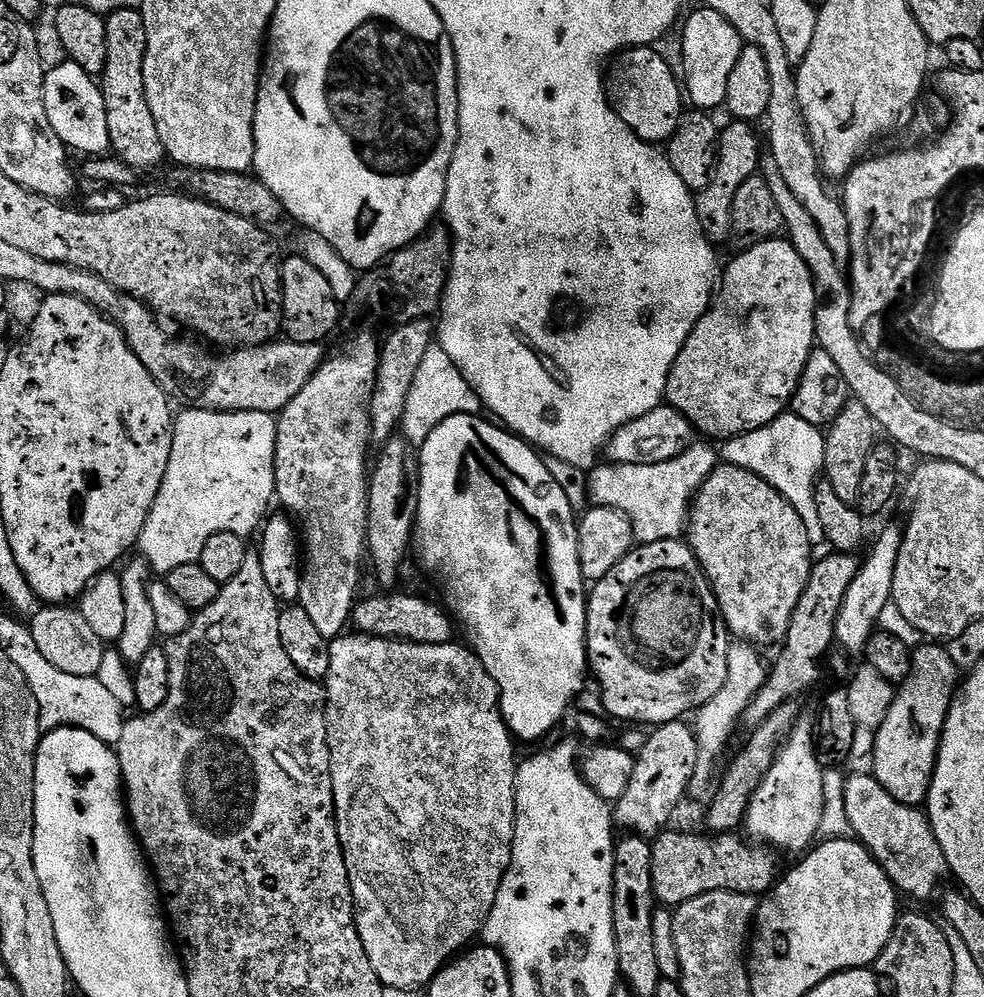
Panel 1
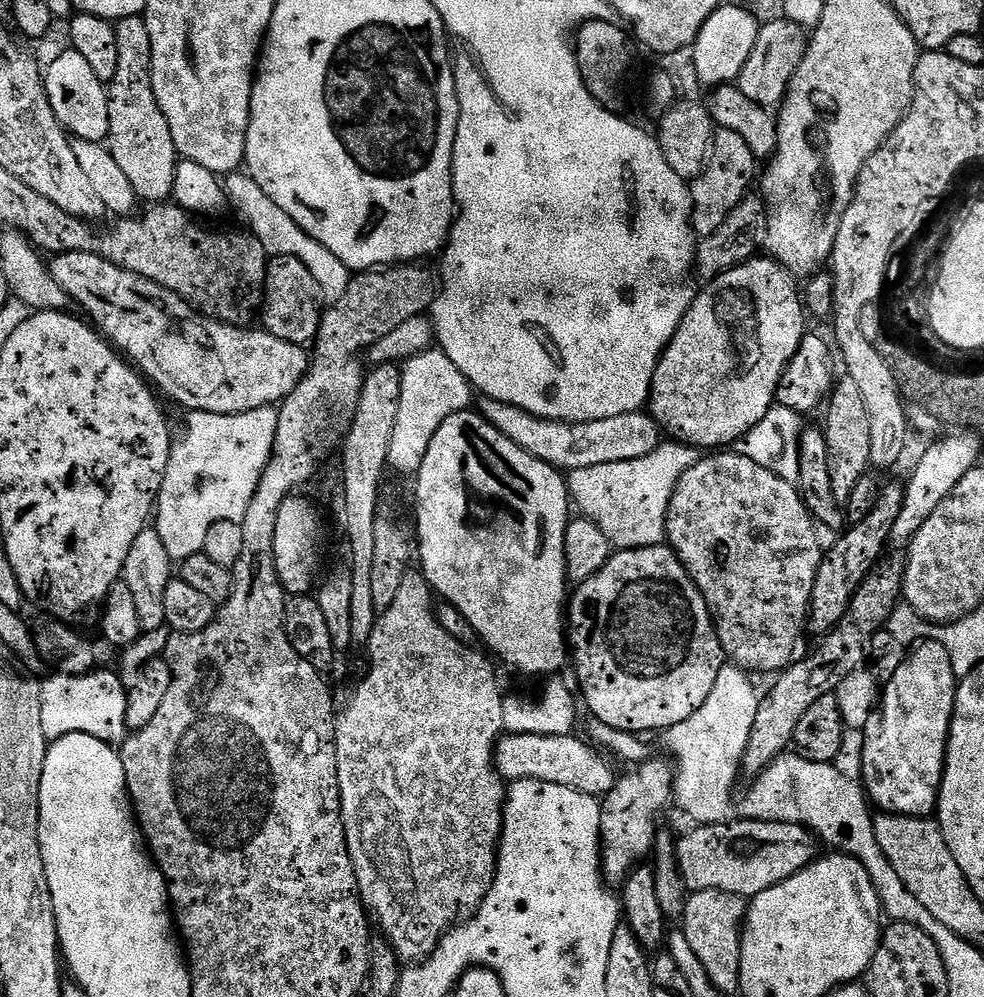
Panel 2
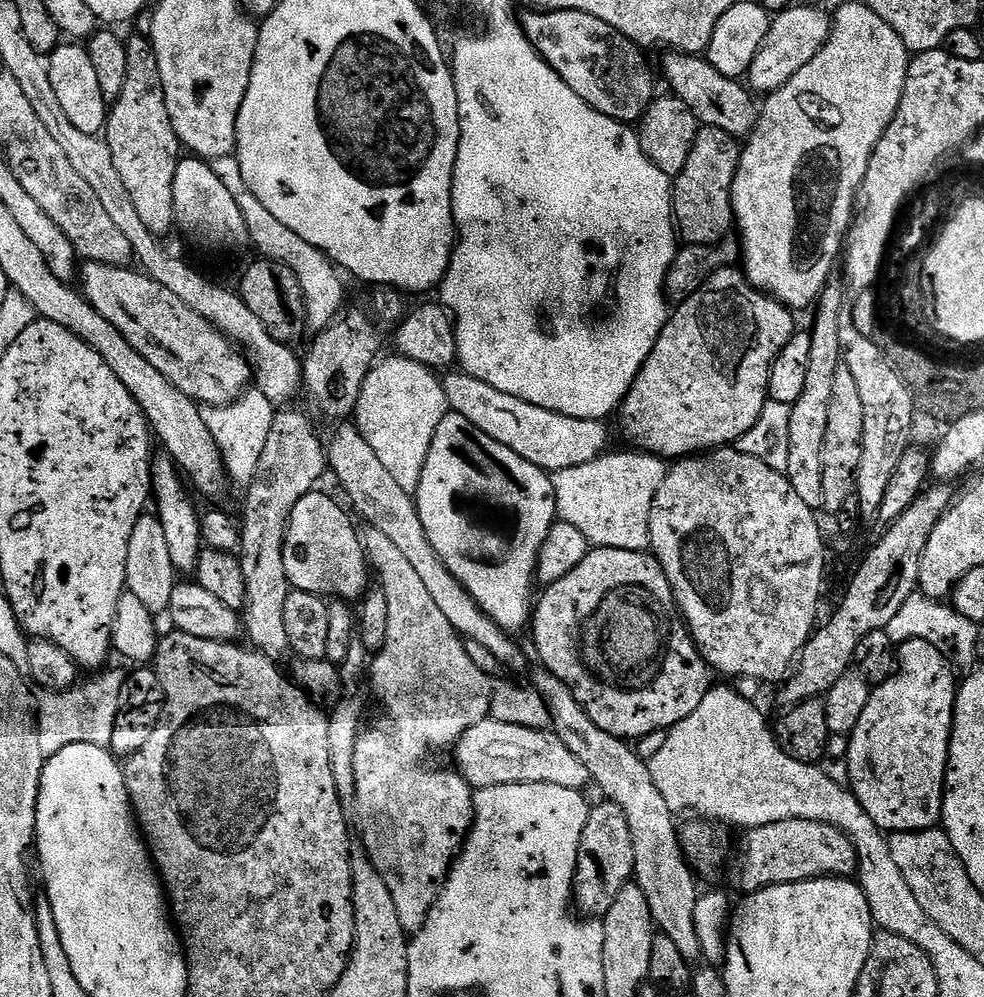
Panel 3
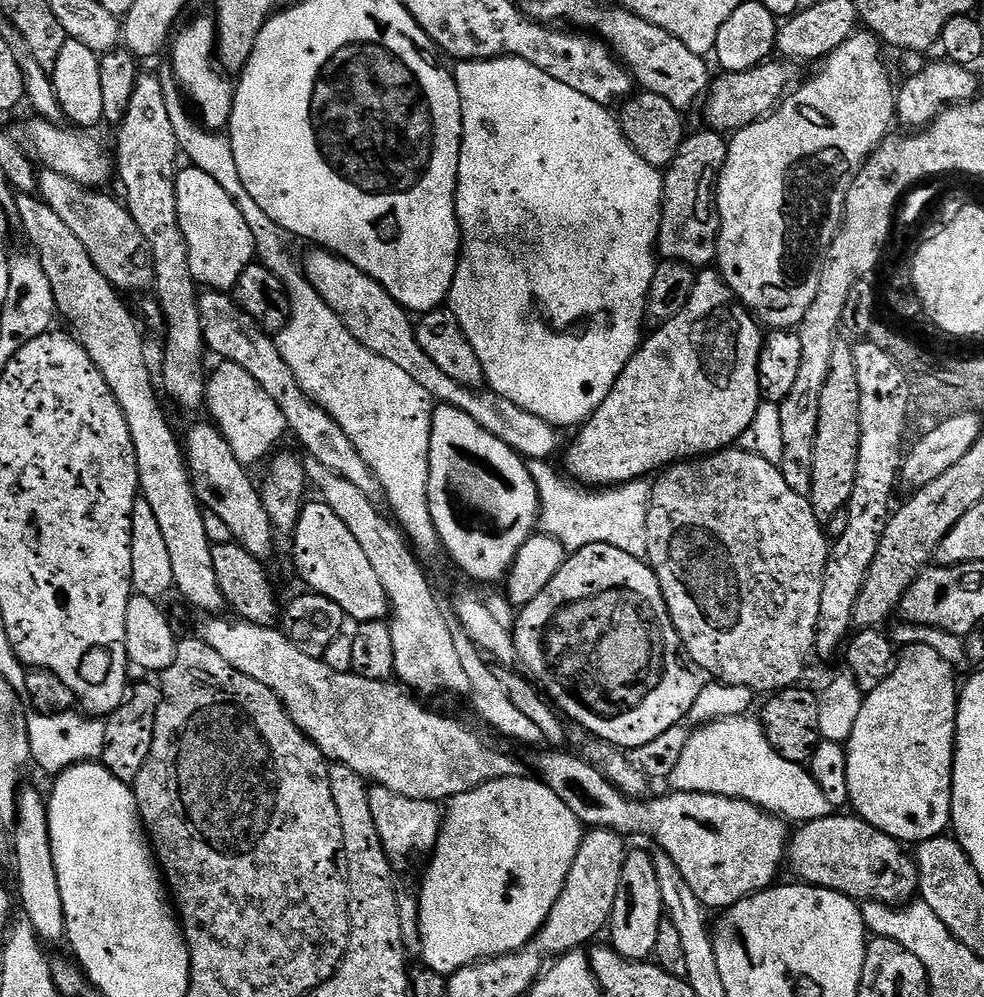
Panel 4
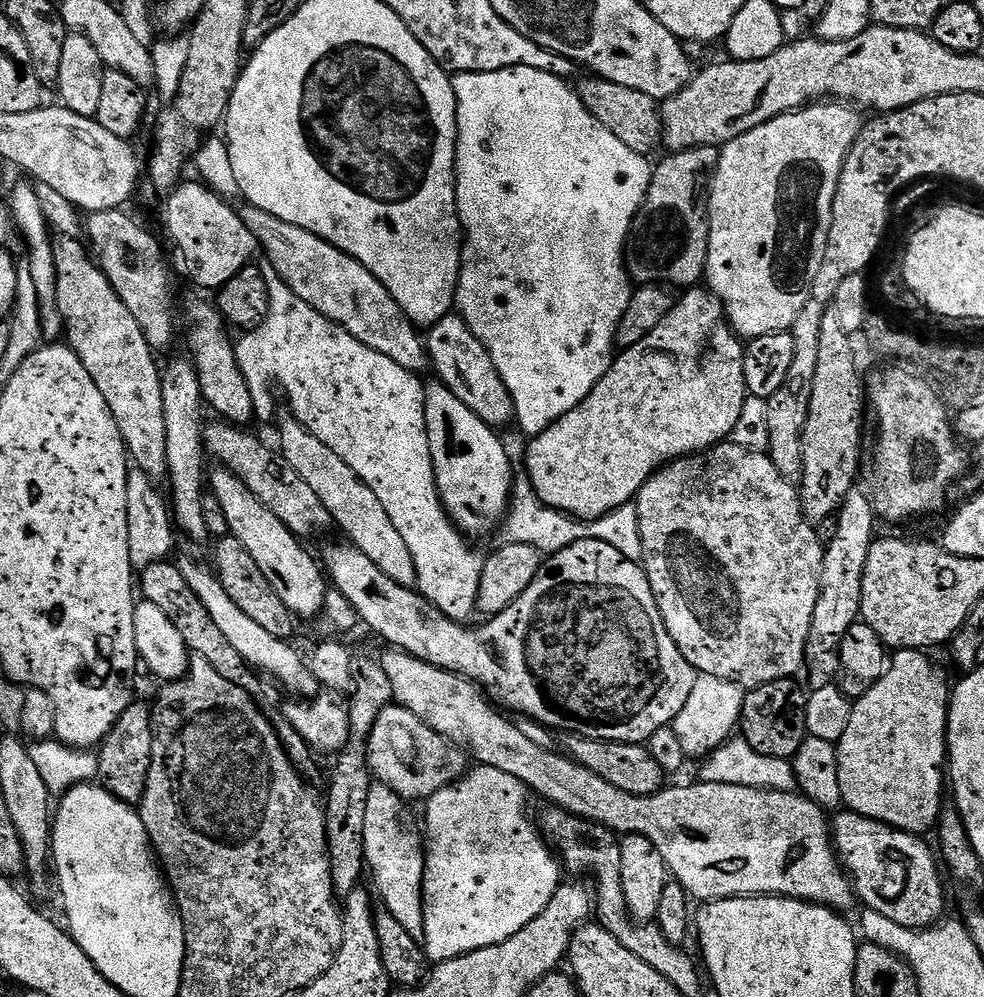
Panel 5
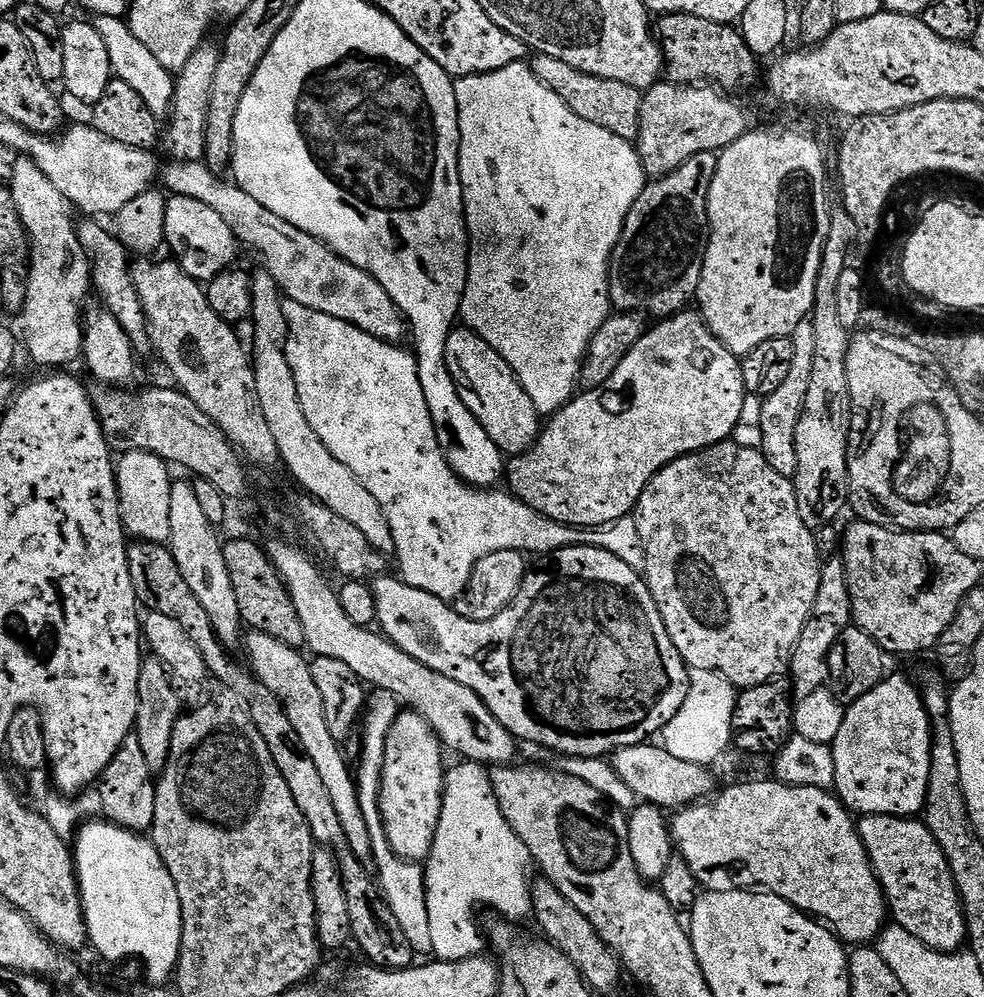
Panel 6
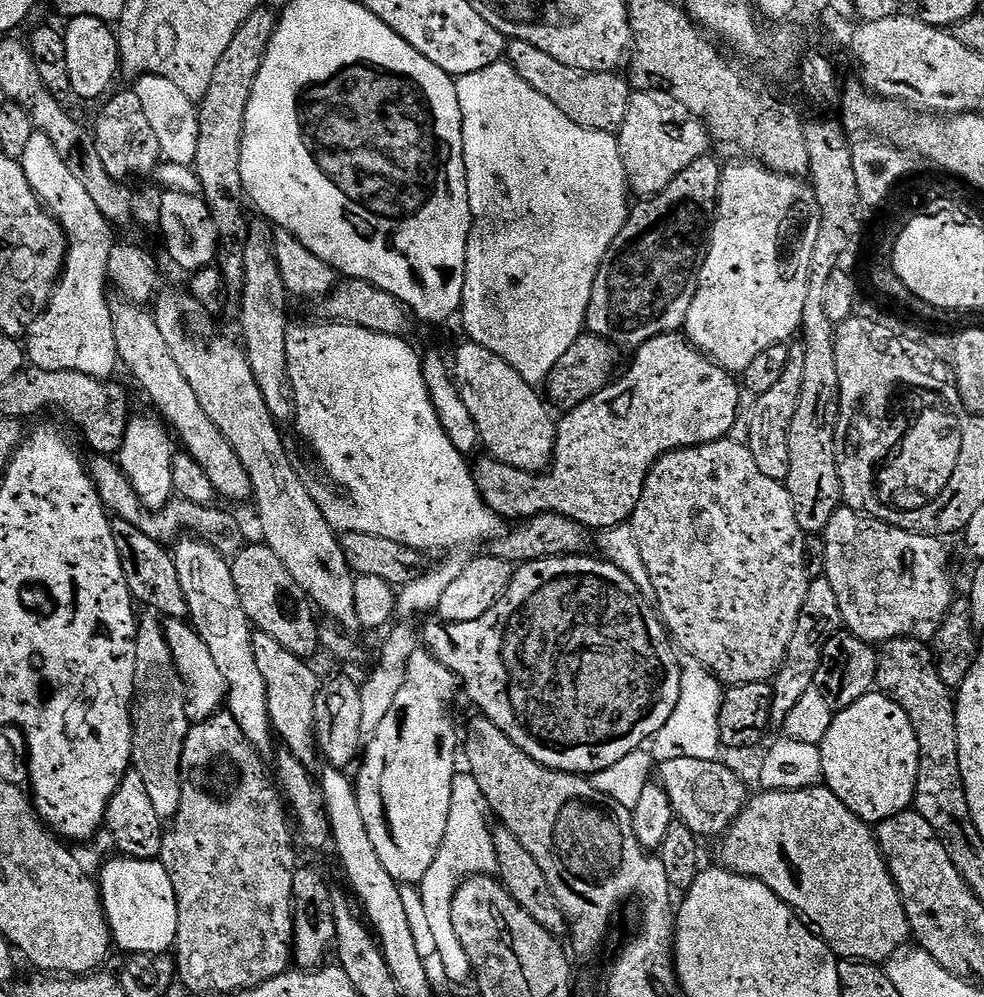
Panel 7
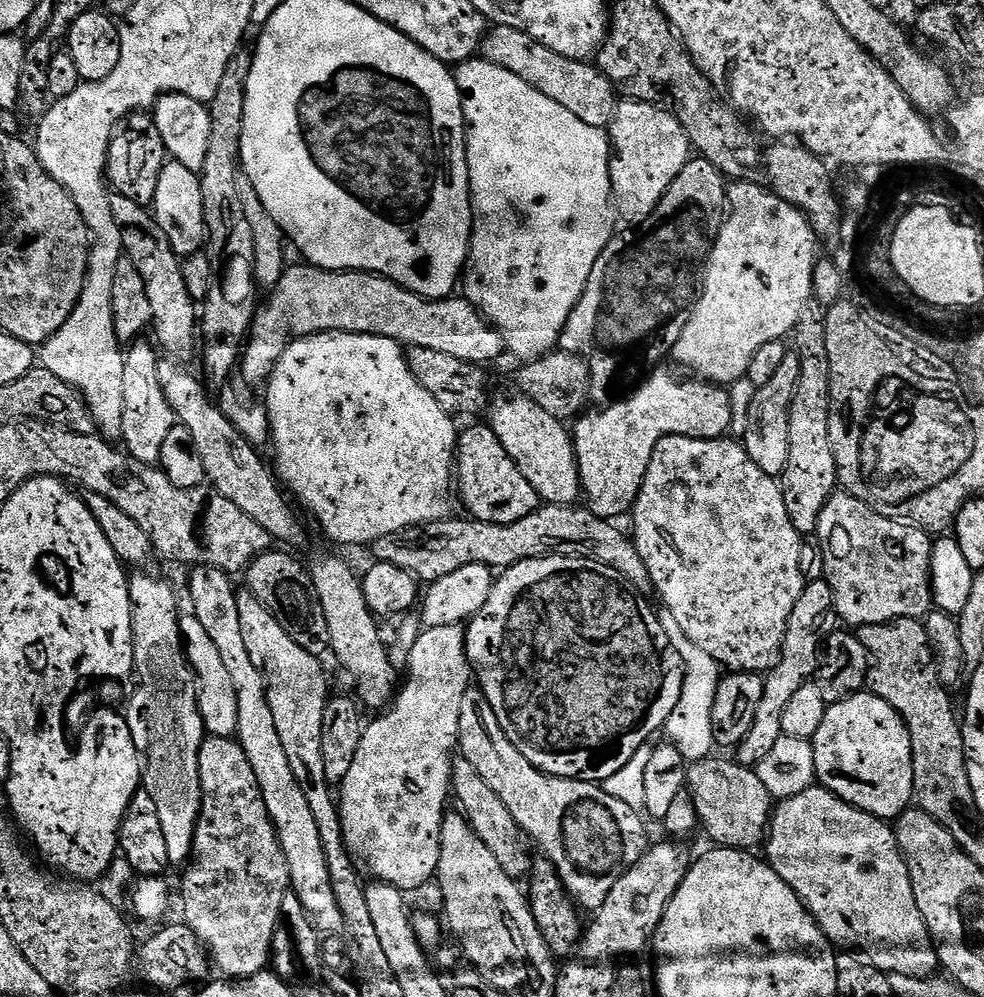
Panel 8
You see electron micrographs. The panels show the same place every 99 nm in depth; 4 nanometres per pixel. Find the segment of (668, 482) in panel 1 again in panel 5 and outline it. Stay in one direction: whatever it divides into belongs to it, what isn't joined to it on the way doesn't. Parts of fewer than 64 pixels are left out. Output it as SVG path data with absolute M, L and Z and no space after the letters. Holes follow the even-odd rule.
M527 482L521 484L521 488L519 485L518 490L512 493L508 514L502 524L503 539L507 543L534 546L541 554L551 554L566 550L579 540L605 540L628 560L643 561L642 534L635 503L623 504L618 510L597 520L581 522L575 516L568 516L564 512L544 504L544 500L538 498L532 484Z

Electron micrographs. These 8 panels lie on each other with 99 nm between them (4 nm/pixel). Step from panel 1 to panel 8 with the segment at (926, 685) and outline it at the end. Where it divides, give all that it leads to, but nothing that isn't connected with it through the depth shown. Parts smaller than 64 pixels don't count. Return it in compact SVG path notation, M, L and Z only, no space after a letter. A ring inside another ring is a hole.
M865 690L855 692L850 698L837 704L829 704L822 718L822 726L818 726L818 734L814 734L811 742L819 787L830 790L850 806L876 816L879 820L892 822L897 816L908 811L914 800L912 795L914 766L910 750L910 734L902 718L894 710L894 706L890 706L890 702L878 698L870 690Z

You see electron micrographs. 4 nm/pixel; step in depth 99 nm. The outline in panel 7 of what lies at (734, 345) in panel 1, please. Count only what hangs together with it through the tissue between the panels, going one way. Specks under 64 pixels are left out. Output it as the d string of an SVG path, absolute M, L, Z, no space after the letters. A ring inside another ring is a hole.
M665 332L662 336L650 338L642 347L635 349L632 365L628 368L628 373L619 380L613 379L605 386L601 392L594 394L594 398L586 398L578 406L567 409L563 413L564 417L559 417L556 426L556 445L552 451L552 462L547 469L546 474L539 472L523 472L514 466L506 466L502 462L492 459L491 456L481 455L481 460L474 464L472 468L472 477L490 510L494 510L496 516L503 518L508 522L519 522L530 516L537 516L543 512L558 512L571 520L577 520L590 530L607 530L618 526L619 524L631 521L634 510L638 506L638 498L642 498L644 489L644 479L648 476L648 471L656 465L656 461L667 452L674 452L677 448L693 448L695 444L709 444L715 440L725 439L731 433L734 426L734 418L738 414L740 405L741 385L737 377L724 369L721 364L717 364L711 356L705 356L700 349L692 345L692 341L683 335L675 332Z

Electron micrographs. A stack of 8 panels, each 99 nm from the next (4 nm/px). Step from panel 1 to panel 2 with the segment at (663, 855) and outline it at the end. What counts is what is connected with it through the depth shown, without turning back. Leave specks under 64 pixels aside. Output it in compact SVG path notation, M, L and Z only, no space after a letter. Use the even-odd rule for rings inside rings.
M736 818L726 824L701 824L693 829L676 840L676 865L689 893L718 890L751 898L798 874L818 856L817 837L801 824Z

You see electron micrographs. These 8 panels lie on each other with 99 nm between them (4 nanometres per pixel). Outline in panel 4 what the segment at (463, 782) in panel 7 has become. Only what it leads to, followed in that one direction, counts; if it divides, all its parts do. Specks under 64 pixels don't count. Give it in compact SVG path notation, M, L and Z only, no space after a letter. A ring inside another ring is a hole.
M523 774L500 777L497 780L488 780L469 792L451 797L443 809L440 833L436 839L436 846L430 853L432 861L424 872L424 881L420 884L420 892L418 891L421 938L418 956L422 964L430 970L451 974L460 968L465 968L468 964L475 964L478 960L485 960L490 956L501 956L504 952L516 952L517 949L523 948L539 932L554 902L562 894L566 874L570 874L570 866L578 854L578 846L584 841L584 833L585 829L580 819L574 814L574 810L570 810L570 806L566 806L566 802L562 802L562 798L558 798L558 794L554 794L554 790L550 790L550 786L546 786L539 778L531 780Z

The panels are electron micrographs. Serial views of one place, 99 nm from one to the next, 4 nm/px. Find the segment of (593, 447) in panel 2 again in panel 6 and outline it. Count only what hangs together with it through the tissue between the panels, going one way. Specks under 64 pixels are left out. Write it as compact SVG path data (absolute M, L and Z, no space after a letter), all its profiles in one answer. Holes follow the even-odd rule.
M172 160L171 162L168 162L168 165L164 168L165 186L163 185L163 187L167 189L172 196L185 196L186 198L197 199L202 202L203 205L210 206L211 210L218 213L219 217L221 217L223 221L226 222L227 226L229 226L230 230L233 231L233 234L236 236L239 243L244 246L249 244L249 246L252 247L262 259L264 259L263 267L271 273L276 284L280 288L281 293L283 293L287 299L298 302L298 306L310 306L310 310L318 310L322 314L330 314L330 318L338 318L342 322L350 322L355 328L366 330L368 334L374 334L379 340L385 340L391 344L400 344L401 341L403 341L403 336L405 339L406 321L404 315L398 310L394 298L390 298L390 294L386 294L386 290L382 290L382 286L375 278L373 278L373 276L371 276L366 270L354 266L350 261L342 259L337 252L327 248L321 240L314 238L310 234L306 234L306 230L298 230L298 226L290 226L290 222L286 222L286 218L278 218L278 214L273 214L272 211L266 210L266 206L262 206L262 202L258 202L255 198L250 198L250 194L246 194L246 190L236 187L231 179L223 180L224 178L225 177L221 175L221 173L210 170L203 160Z

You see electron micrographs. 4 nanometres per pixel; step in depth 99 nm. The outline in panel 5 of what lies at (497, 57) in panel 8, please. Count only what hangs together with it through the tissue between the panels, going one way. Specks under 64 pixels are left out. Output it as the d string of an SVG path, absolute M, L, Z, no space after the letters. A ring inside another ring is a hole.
M592 74L581 84L575 85L576 93L582 98L582 102L614 134L614 138L622 138L630 150L634 150L639 156L651 157L652 151L662 144L664 135L664 121L660 119L661 105L650 94L642 94L642 90L630 90L630 86L618 86L618 82L601 80L599 76Z

